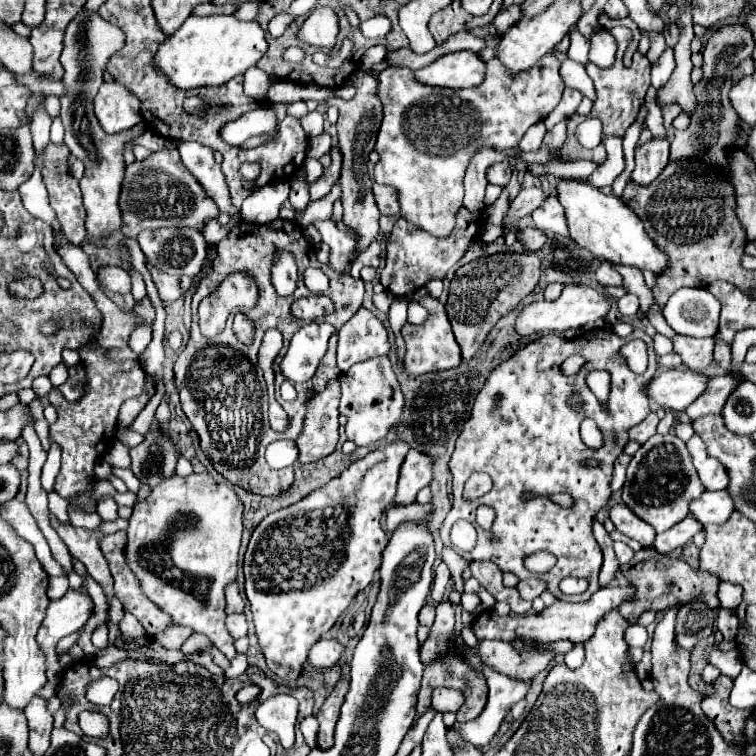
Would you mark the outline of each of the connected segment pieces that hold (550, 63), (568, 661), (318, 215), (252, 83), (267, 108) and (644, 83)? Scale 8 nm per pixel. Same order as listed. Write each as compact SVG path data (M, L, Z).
M549 53L531 71L511 77L499 61L491 59L487 61L485 81L479 87L459 91L421 85L415 81L413 71L407 67L389 67L379 73L377 95L383 103L383 121L375 143L375 151L379 153L379 161L375 165L375 181L391 185L399 191L401 217L429 231L435 237L445 239L447 235L451 235L457 211L463 207L463 175L471 157L483 147L517 147L525 131L545 119L559 105L565 89L565 83L559 75L559 67L561 61L553 57L553 53Z
M577 643L567 655L565 655L565 665L569 667L569 669L577 669L577 667L581 667L583 665L583 645L581 643Z
M335 184L332 187L332 191L321 199L310 201L305 209L299 225L306 229L309 225L313 224L313 221L317 219L325 220L332 216L333 204L335 200L341 197L341 187L339 184Z
M251 67L245 71L245 95L261 101L267 95L269 85L273 83L271 77L267 77L267 73L263 73L259 67Z
M263 103L255 111L249 111L235 121L229 121L221 127L221 137L229 145L241 145L249 137L267 135L277 127L277 113L271 103Z
M637 51L635 55L635 63L631 69L627 69L621 63L621 53L617 55L617 61L611 69L601 69L593 63L587 63L587 73L595 83L595 101L593 101L593 109L589 117L597 117L603 121L603 129L605 133L613 133L613 135L623 135L625 129L635 121L635 115L639 111L641 101L645 101L647 89L651 85L651 63L645 55L641 55Z

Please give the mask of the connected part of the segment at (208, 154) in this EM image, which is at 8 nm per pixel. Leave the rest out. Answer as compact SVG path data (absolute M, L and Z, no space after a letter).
M185 141L185 143L181 143L179 153L181 153L183 165L205 187L205 191L209 193L209 197L219 205L219 211L221 213L235 215L237 209L231 203L231 197L229 197L229 189L227 189L223 171L215 163L215 157L213 157L215 149L211 149L207 145L201 145L201 143Z

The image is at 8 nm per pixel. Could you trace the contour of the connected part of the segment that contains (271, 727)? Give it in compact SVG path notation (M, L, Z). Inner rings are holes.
M273 695L257 707L257 721L263 729L275 733L279 743L289 749L295 743L297 701L291 695Z

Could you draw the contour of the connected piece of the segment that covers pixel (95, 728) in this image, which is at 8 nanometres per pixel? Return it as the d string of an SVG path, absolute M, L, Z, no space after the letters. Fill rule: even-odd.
M83 711L79 715L79 727L85 735L89 737L105 737L107 735L107 727L105 727L105 719L101 717L101 713L97 711Z

